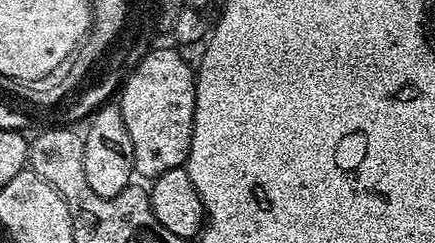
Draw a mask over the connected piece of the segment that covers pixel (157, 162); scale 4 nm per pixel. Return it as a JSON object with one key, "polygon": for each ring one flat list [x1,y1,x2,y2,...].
{"polygon":[[174,48,151,50,138,59,140,62,131,70,131,75,122,79,117,94,117,105,121,116,125,116,125,128,129,128,129,140,133,140,135,174,154,180,160,174,183,166,189,156,193,136,193,112,195,111,195,70]]}

